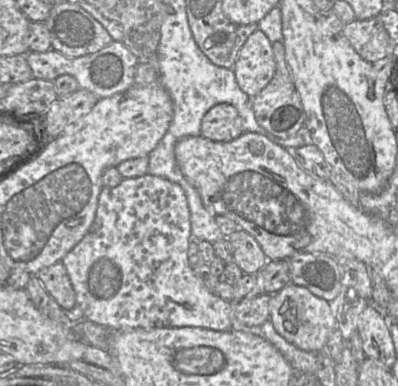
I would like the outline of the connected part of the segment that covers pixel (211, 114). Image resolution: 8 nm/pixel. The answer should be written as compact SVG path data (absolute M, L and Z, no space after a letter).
M216 104L202 118L200 135L209 140L227 142L243 132L241 117L230 104Z

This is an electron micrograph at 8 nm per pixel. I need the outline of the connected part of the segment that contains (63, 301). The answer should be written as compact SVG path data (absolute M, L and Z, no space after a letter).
M62 262L41 269L36 275L49 295L65 311L75 307L75 292Z

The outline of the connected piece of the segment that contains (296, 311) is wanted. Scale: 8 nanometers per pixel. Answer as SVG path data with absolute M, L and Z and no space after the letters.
M291 283L271 295L268 321L285 340L307 352L323 350L329 335L336 328L336 317L330 302L313 295L304 287Z

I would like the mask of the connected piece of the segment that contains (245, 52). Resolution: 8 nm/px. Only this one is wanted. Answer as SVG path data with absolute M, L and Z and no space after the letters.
M261 30L253 32L242 46L232 67L240 89L254 97L275 75L272 42Z

